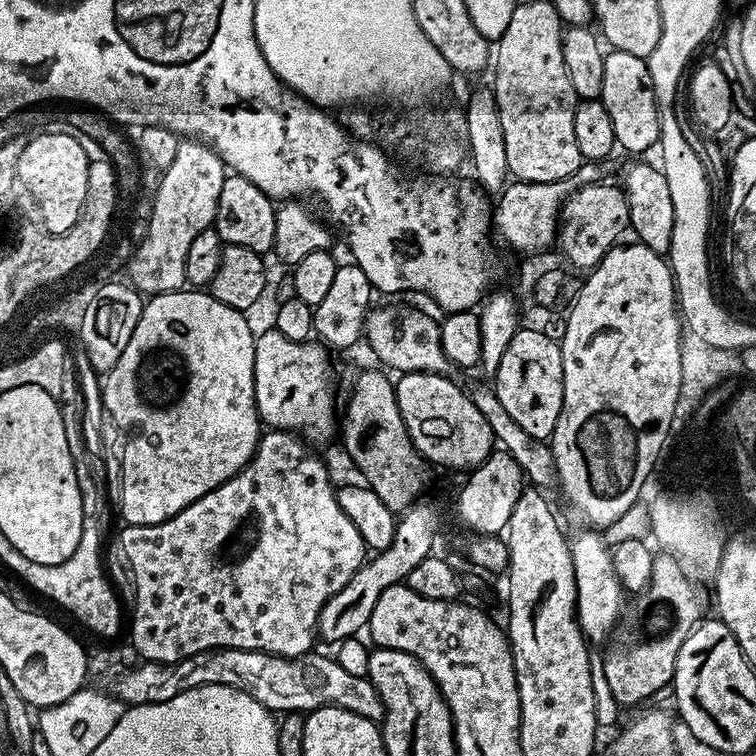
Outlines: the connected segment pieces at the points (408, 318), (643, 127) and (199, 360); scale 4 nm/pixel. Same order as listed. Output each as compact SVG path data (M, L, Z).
M373 307L364 318L363 339L366 344L368 340L373 354L381 360L379 363L385 369L393 368L396 374L405 372L448 374L453 371L453 364L448 361L442 350L440 320L437 317L427 316L416 308Z
M609 51L604 57L604 69L602 70L602 94L600 101L606 106L610 114L610 123L614 125L614 138L621 149L628 152L644 152L647 148L655 149L660 142L660 115L656 105L654 94L654 82L650 82L650 70L648 61L642 58L634 58L634 54Z
M181 290L179 292L163 292L161 296L151 297L145 303L142 314L138 318L138 326L134 326L134 334L126 350L122 350L122 358L118 358L118 366L110 370L102 380L104 410L109 421L112 420L120 428L137 428L140 433L129 442L120 456L120 516L125 525L130 524L161 524L174 514L186 510L198 498L210 494L222 482L234 478L248 465L262 435L262 421L256 413L256 395L254 394L254 350L256 337L246 324L243 311L231 308L218 298L214 298L204 290Z

